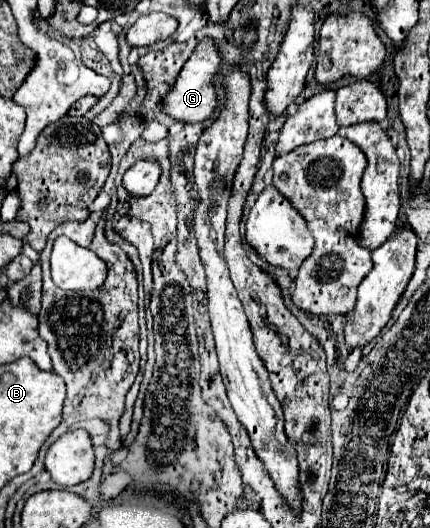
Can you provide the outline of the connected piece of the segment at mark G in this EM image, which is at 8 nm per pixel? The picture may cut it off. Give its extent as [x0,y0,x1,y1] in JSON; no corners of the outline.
[161,40,219,122]

